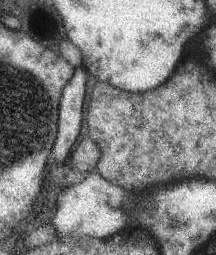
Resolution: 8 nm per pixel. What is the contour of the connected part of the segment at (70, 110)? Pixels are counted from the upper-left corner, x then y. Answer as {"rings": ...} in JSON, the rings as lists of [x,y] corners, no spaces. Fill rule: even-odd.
{"rings":[[[77,68],[71,82],[63,90],[58,140],[52,152],[52,162],[65,162],[71,148],[83,130],[83,108],[87,98],[87,77],[83,68]]]}

